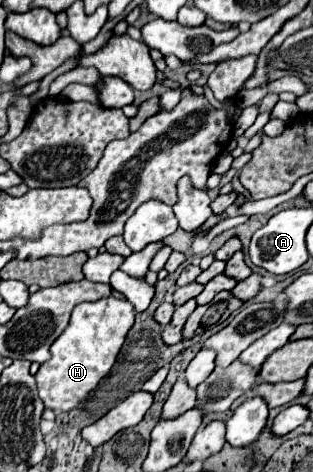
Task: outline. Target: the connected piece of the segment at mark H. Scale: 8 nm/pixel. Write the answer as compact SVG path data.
M113 295L93 303L81 303L73 309L69 325L51 345L51 359L43 363L35 375L39 397L47 409L69 411L99 385L99 381L111 371L133 319L133 305L127 299L117 299Z

